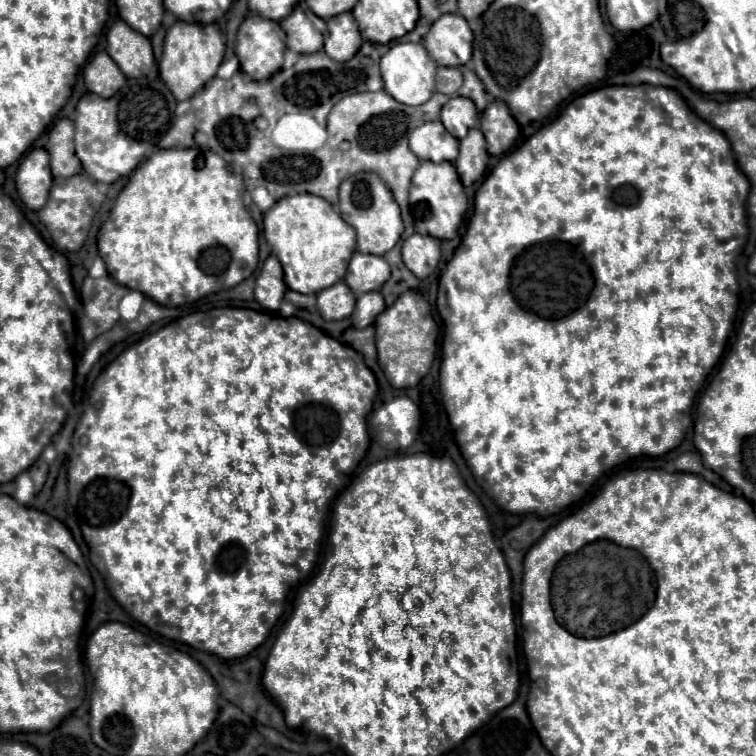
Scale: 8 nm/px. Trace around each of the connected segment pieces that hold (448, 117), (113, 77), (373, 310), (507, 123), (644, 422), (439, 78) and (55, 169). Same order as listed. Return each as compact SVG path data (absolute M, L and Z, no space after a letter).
M452 96L444 104L440 120L442 120L444 128L448 128L448 132L452 132L452 136L464 138L468 134L468 130L478 124L478 110L470 98Z
M96 52L84 68L84 82L90 92L110 98L126 84L126 76L112 64L108 52Z
M366 292L366 294L358 296L354 312L352 312L352 326L354 328L370 326L384 308L386 308L386 304L384 304L384 298L380 292Z
M494 100L482 112L482 132L488 144L488 152L492 156L500 156L514 144L520 128L510 116L508 106L502 100Z
M638 84L638 86L604 86L592 92L586 92L578 98L574 98L564 112L554 118L552 122L542 126L536 134L532 134L518 150L505 155L498 164L487 174L480 190L476 192L474 199L474 218L471 218L464 238L456 252L446 264L440 276L440 288L438 288L438 313L444 320L444 338L442 338L442 364L440 364L440 392L442 392L442 404L446 406L446 414L450 420L450 426L454 433L458 448L468 462L476 482L482 482L480 486L486 488L490 496L496 498L502 510L512 514L538 514L546 516L550 512L558 512L566 508L568 504L580 500L588 488L608 470L614 466L620 466L636 456L662 456L670 450L674 450L686 436L686 430L692 426L690 408L699 392L704 387L704 382L711 380L716 366L724 354L725 347L731 345L736 338L737 324L739 319L734 318L736 304L738 304L738 282L734 276L734 258L744 246L744 238L748 234L746 228L746 216L744 216L744 202L750 190L750 182L740 172L732 148L725 134L704 122L692 108L686 106L680 94L672 88L650 86L650 84Z
M440 66L436 72L436 90L440 94L452 96L462 86L462 72L460 68L444 68Z
M60 118L52 130L46 144L50 154L50 168L56 178L68 178L82 170L80 160L74 152L74 124L68 118Z

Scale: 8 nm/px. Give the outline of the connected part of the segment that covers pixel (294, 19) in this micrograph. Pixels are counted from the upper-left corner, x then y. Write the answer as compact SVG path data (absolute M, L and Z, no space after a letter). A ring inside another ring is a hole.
M294 8L294 12L280 22L280 26L286 32L286 46L292 52L308 54L308 52L322 50L326 20L311 11L308 10L307 15L302 8Z

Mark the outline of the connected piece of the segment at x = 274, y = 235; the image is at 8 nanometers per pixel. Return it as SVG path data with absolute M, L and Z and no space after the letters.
M296 194L296 196L284 196L278 200L266 214L264 214L264 236L268 244L272 246L272 254L278 256L282 268L284 268L284 282L290 290L300 294L316 294L334 282L342 280L346 276L348 260L352 258L356 250L356 232L350 224L342 220L338 210L326 202L320 196L314 194Z

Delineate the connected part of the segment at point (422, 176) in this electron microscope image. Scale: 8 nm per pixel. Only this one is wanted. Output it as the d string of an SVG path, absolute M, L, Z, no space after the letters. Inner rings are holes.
M422 162L418 166L418 170L412 176L412 186L410 186L410 210L416 224L420 224L430 236L438 240L452 240L462 224L466 206L468 206L468 200L466 200L466 194L464 194L464 188L460 184L454 164Z

